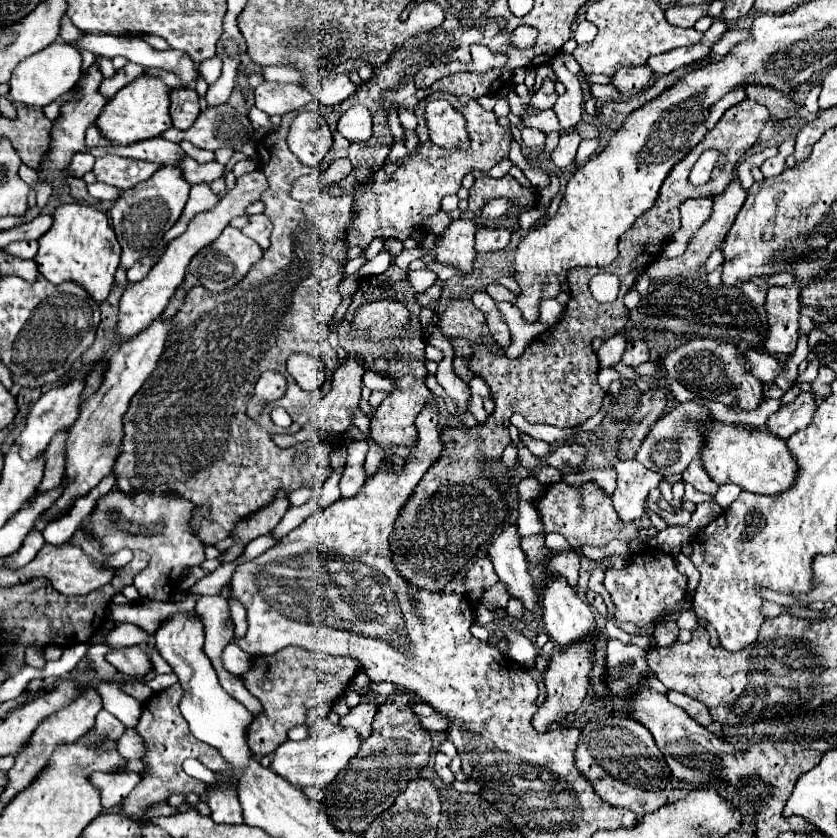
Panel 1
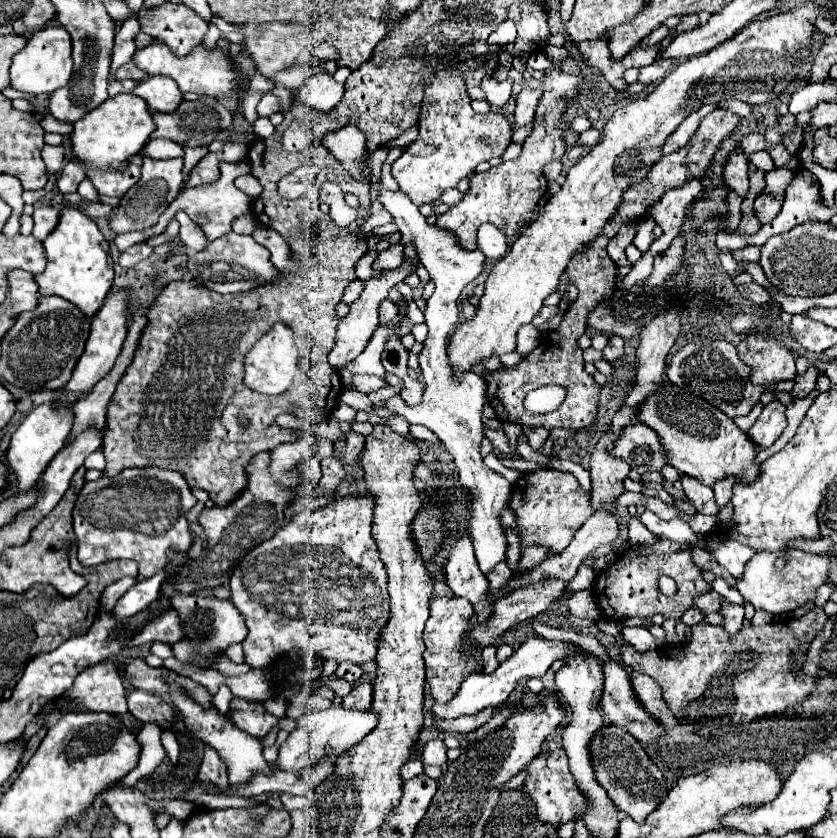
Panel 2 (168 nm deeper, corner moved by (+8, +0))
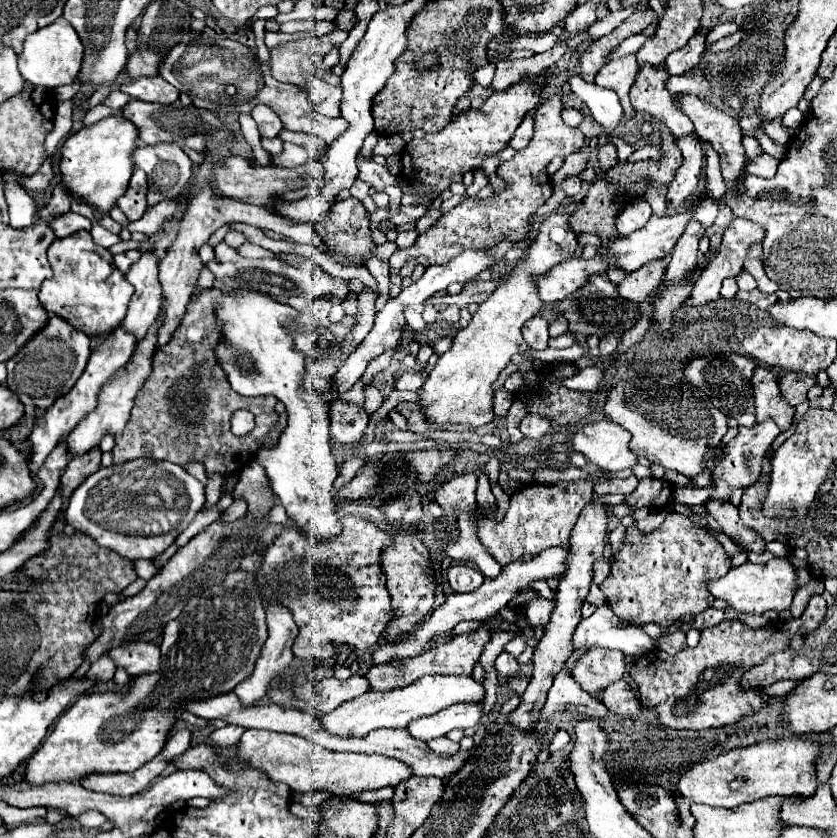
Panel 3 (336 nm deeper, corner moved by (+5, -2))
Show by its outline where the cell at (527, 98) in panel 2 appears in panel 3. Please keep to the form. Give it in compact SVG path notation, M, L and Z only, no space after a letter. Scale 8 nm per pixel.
M525 116L507 146L513 148L513 150L521 150L521 148L525 148L529 144L531 136L533 136L533 118L531 116Z

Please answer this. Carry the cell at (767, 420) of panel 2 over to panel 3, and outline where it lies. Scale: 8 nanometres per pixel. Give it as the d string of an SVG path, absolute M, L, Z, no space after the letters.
M765 422L765 424L755 424L753 428L745 428L739 426L737 428L737 436L733 440L729 440L723 448L723 456L713 464L711 470L711 484L713 484L713 494L709 496L709 500L717 500L717 502L729 502L729 496L735 488L749 488L751 484L757 482L759 474L761 474L761 460L765 458L771 442L779 436L779 428L773 422Z

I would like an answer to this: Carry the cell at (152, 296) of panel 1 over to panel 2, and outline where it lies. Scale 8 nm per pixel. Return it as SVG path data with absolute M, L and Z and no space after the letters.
M244 174L244 176L238 176L236 180L234 180L234 184L236 184L236 188L240 188L242 192L246 192L248 196L252 196L252 198L256 198L260 192L262 192L262 186L260 186L260 182L252 176L252 174Z

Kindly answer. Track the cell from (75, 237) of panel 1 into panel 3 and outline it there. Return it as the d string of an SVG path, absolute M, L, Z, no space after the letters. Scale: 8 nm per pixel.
M81 232L81 234L75 234L75 236L63 238L63 240L55 240L49 246L47 258L49 258L49 264L53 268L53 276L49 280L45 280L39 288L41 306L49 314L55 314L55 316L67 320L75 330L79 330L83 334L89 334L89 338L111 334L123 322L125 312L127 312L127 304L129 304L131 294L133 294L133 286L125 280L125 276L119 270L115 270L111 252L105 250L105 248L97 248L93 244L91 234Z

